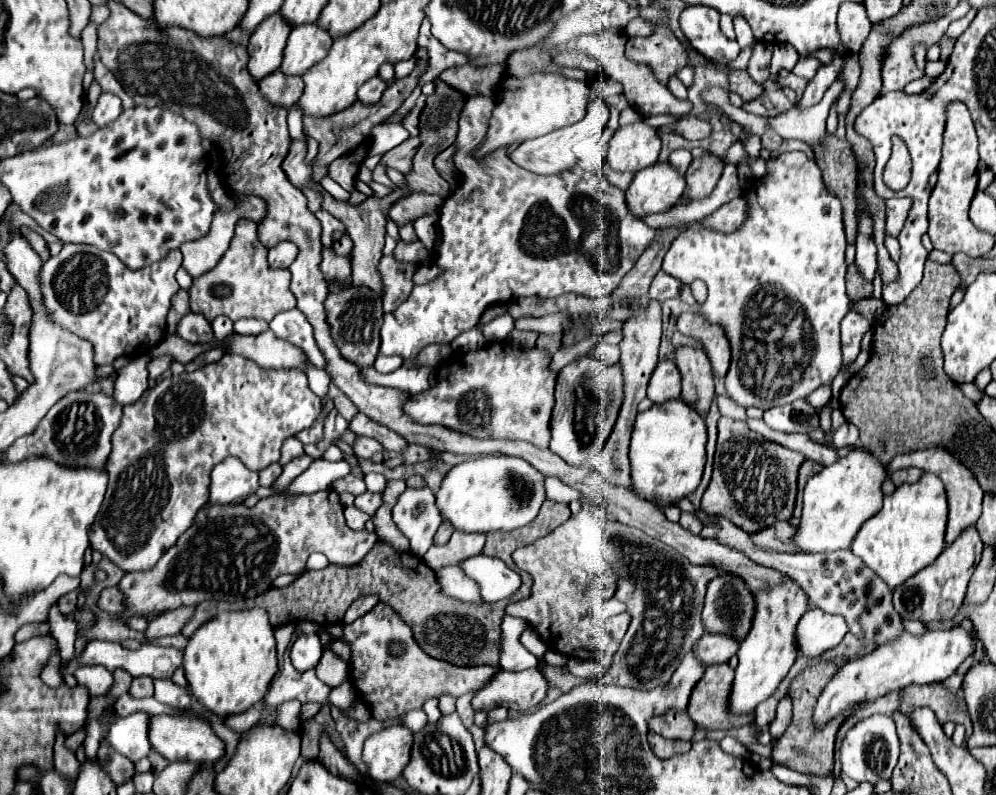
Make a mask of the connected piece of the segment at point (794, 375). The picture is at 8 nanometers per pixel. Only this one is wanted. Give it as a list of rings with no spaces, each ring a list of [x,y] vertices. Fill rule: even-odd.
[[[785,152],[777,160],[767,162],[769,174],[757,180],[743,196],[749,202],[749,218],[733,234],[721,234],[715,230],[701,228],[693,224],[681,232],[663,260],[663,270],[673,278],[687,284],[687,280],[703,280],[709,288],[707,302],[701,306],[701,314],[711,324],[721,324],[731,342],[733,350],[733,368],[725,376],[727,394],[741,406],[771,408],[781,404],[791,404],[795,400],[807,398],[815,388],[831,384],[837,372],[841,370],[841,352],[839,352],[839,320],[851,310],[851,300],[845,294],[845,230],[843,230],[843,208],[837,196],[833,196],[823,184],[821,170],[815,160],[809,160],[803,152]],[[755,322],[771,322],[769,330],[779,324],[783,334],[793,324],[799,322],[799,336],[795,342],[783,346],[787,354],[789,374],[783,378],[783,386],[777,390],[777,398],[763,400],[755,396],[749,388],[741,384],[739,360],[743,348],[743,326],[751,328]]]

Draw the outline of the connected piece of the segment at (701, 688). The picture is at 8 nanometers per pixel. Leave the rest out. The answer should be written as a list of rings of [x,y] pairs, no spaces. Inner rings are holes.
[[[729,664],[707,666],[705,676],[695,686],[687,714],[703,730],[729,730],[735,726],[753,724],[755,716],[731,716],[729,714],[729,694],[733,684],[733,668]]]

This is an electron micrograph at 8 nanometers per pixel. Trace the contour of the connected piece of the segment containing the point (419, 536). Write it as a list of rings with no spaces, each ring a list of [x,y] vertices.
[[[407,488],[393,508],[393,522],[409,538],[411,552],[423,556],[433,544],[433,534],[441,524],[441,514],[431,490]]]

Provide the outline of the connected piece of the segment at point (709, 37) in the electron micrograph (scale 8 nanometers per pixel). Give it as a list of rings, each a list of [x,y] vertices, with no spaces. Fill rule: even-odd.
[[[707,6],[691,8],[693,10],[689,14],[687,8],[683,8],[679,16],[681,30],[691,48],[713,64],[731,64],[739,56],[741,48],[737,42],[725,38],[719,30],[719,12]]]

